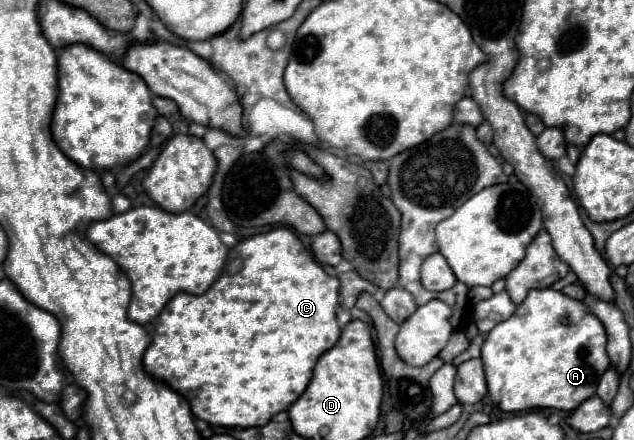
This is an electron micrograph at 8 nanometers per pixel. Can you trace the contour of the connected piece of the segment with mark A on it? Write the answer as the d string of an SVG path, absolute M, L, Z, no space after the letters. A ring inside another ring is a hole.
M551 288L531 290L515 314L497 324L481 346L489 396L503 412L533 408L571 412L595 394L601 374L609 368L605 344L605 328L585 302Z

